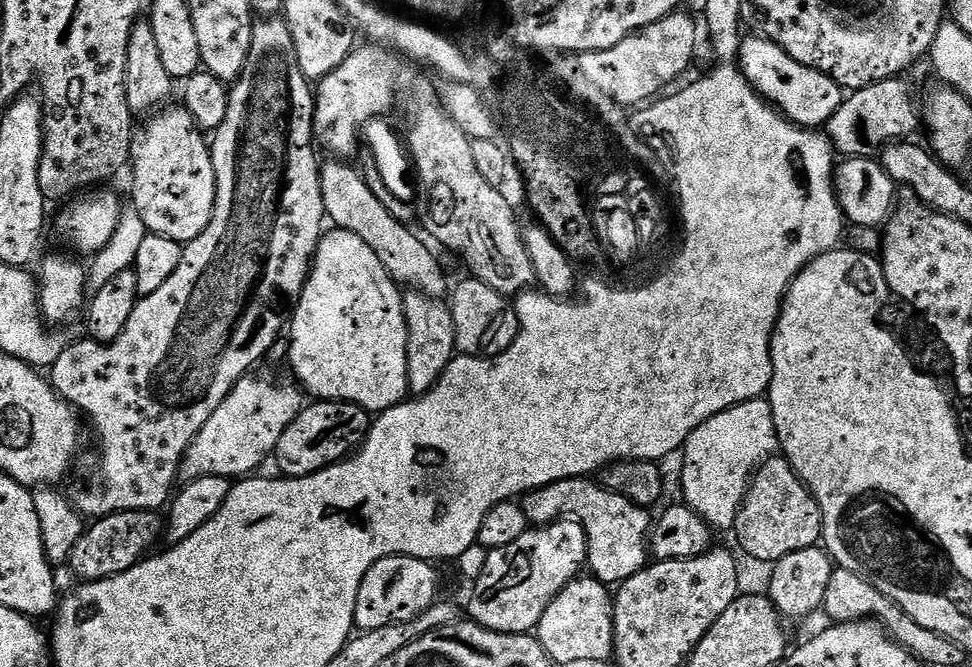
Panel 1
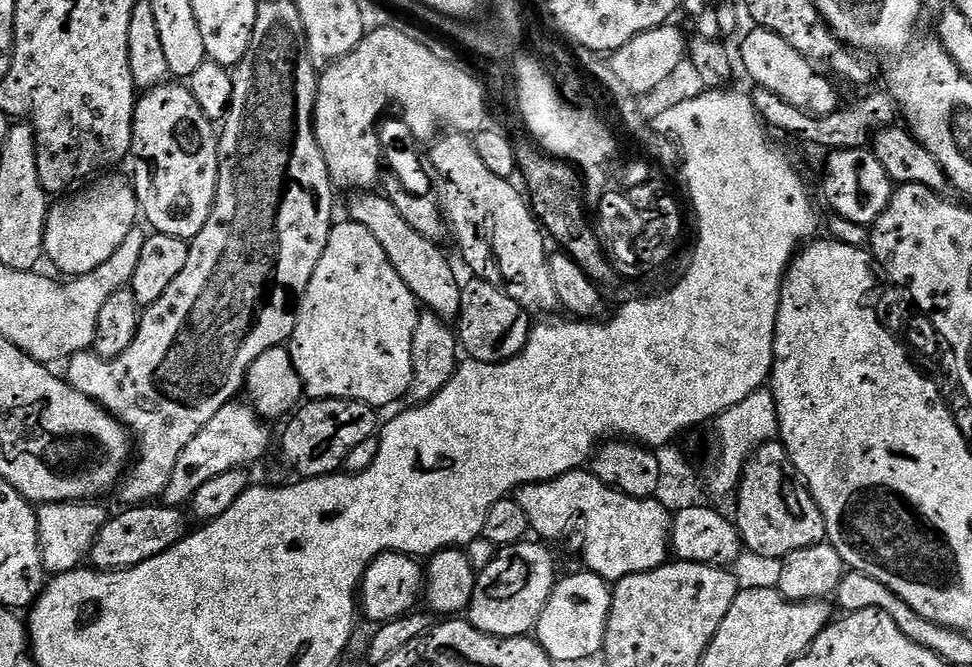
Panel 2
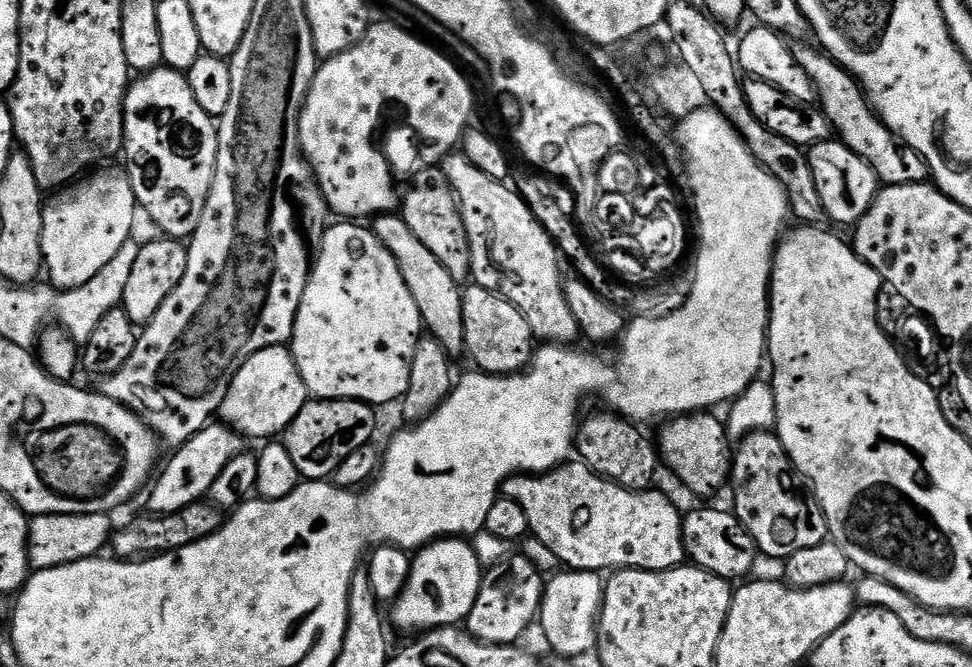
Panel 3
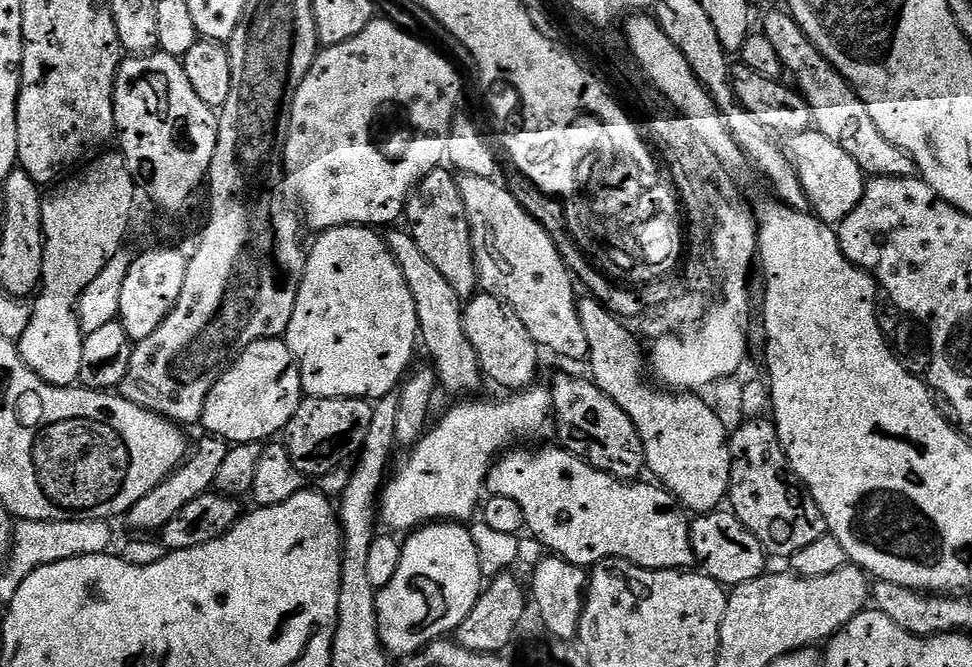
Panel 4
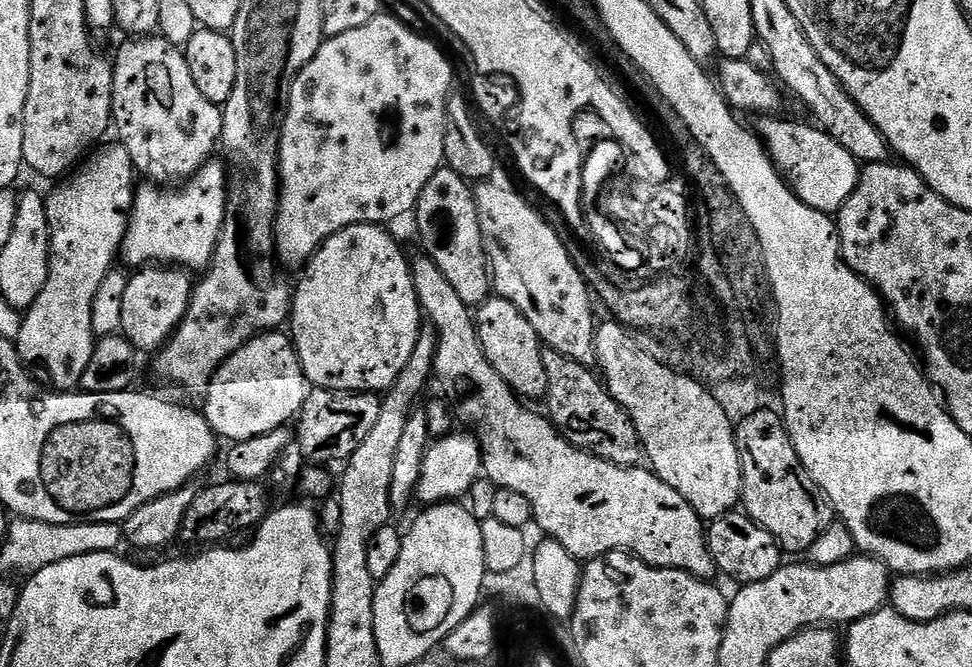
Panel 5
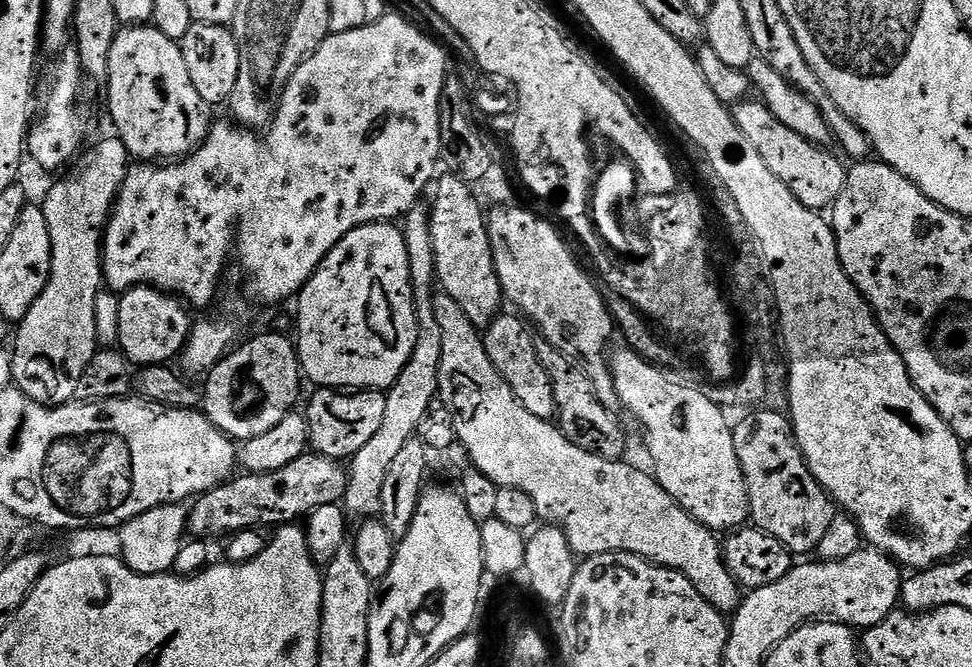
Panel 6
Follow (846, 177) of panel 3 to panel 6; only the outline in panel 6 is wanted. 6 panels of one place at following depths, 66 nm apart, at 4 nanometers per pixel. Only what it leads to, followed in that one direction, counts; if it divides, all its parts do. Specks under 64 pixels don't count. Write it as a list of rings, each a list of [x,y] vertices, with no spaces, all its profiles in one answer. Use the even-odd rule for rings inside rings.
[[[749,98],[740,104],[731,105],[730,111],[738,130],[750,138],[754,150],[766,162],[766,167],[772,171],[781,182],[786,182],[786,190],[802,202],[802,206],[813,210],[828,210],[835,204],[838,194],[842,194],[844,177],[846,175],[845,165],[840,165],[839,155],[831,156],[824,152],[823,147],[811,144],[802,134],[794,134],[790,126],[778,122],[774,114],[759,98]]]

